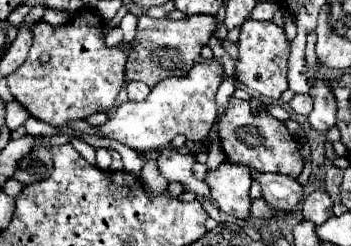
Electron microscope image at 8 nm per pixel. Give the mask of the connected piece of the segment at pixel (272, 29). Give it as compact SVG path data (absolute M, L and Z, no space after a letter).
M247 20L241 26L241 36L237 42L239 56L235 60L235 80L241 82L249 92L277 100L287 90L287 58L289 42L283 28L273 22Z

